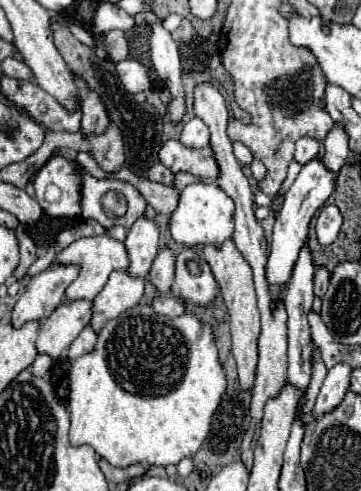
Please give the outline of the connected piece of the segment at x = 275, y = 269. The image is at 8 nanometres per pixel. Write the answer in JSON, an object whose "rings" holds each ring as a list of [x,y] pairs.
{"rings":[[[317,156],[311,162],[307,162],[303,166],[303,170],[299,172],[297,180],[293,182],[293,186],[287,190],[285,194],[285,202],[281,212],[275,218],[275,226],[273,226],[273,238],[271,238],[271,246],[269,246],[269,258],[267,258],[267,266],[265,266],[265,274],[267,274],[267,284],[269,284],[269,292],[271,292],[271,300],[273,306],[279,300],[279,294],[285,292],[287,282],[293,274],[293,266],[299,258],[301,248],[305,246],[307,240],[307,232],[309,232],[309,222],[315,216],[315,212],[325,204],[325,200],[333,194],[337,184],[337,174],[331,172],[323,160]]]}

